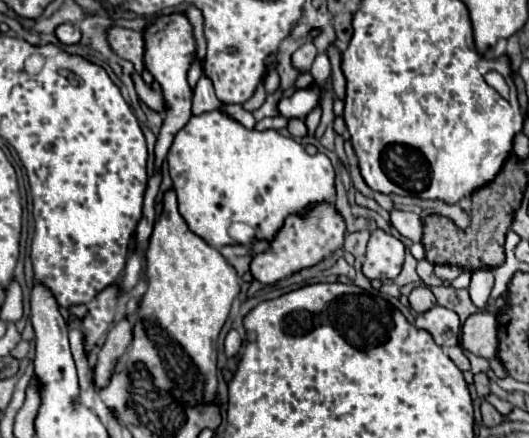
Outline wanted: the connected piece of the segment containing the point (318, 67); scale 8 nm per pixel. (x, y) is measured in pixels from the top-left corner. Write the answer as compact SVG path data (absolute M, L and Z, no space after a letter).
M317 55L313 65L311 65L311 75L317 85L325 85L325 79L331 75L331 65L327 55Z

